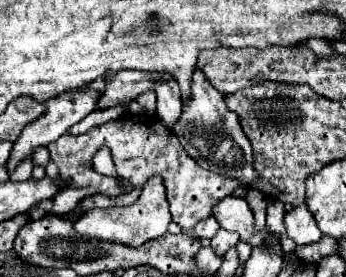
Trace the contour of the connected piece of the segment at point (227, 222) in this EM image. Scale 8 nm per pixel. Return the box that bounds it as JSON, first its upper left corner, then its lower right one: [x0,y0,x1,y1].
[213,196,281,248]

